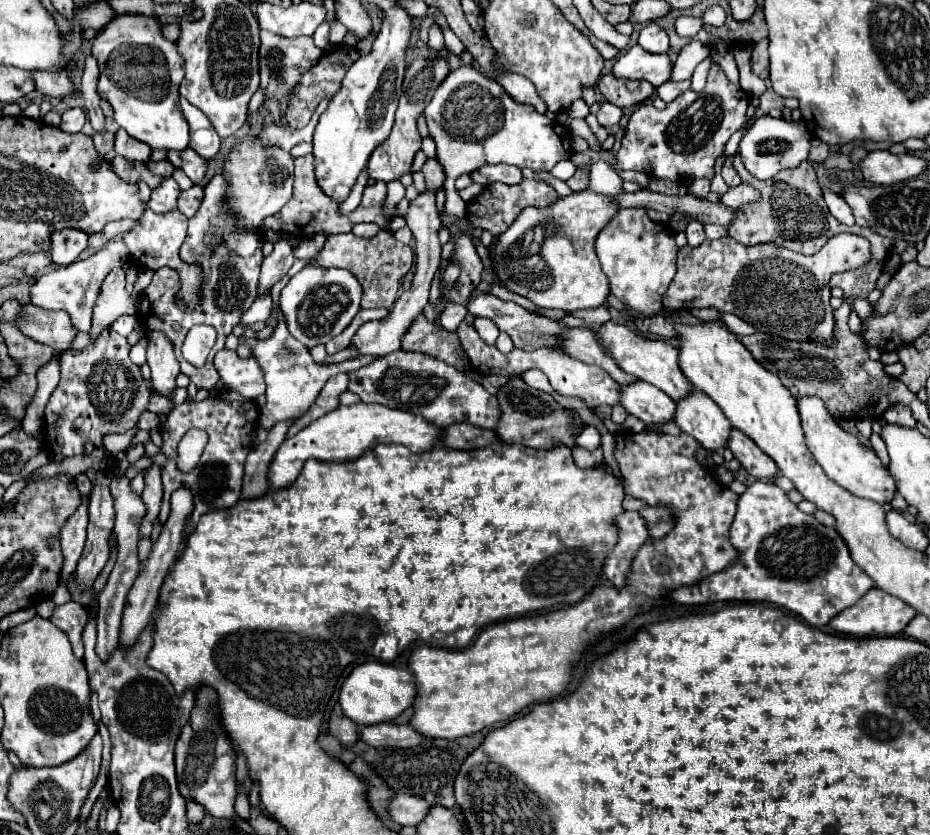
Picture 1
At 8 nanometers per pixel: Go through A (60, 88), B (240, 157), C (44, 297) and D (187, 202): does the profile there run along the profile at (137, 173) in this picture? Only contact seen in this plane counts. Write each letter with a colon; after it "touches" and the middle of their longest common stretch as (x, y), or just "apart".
A: apart
B: apart
C: apart
D: apart

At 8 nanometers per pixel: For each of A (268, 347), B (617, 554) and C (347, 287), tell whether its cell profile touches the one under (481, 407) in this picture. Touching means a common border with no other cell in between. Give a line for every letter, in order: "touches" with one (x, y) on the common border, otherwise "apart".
A: touches (361, 366)
B: apart
C: apart

